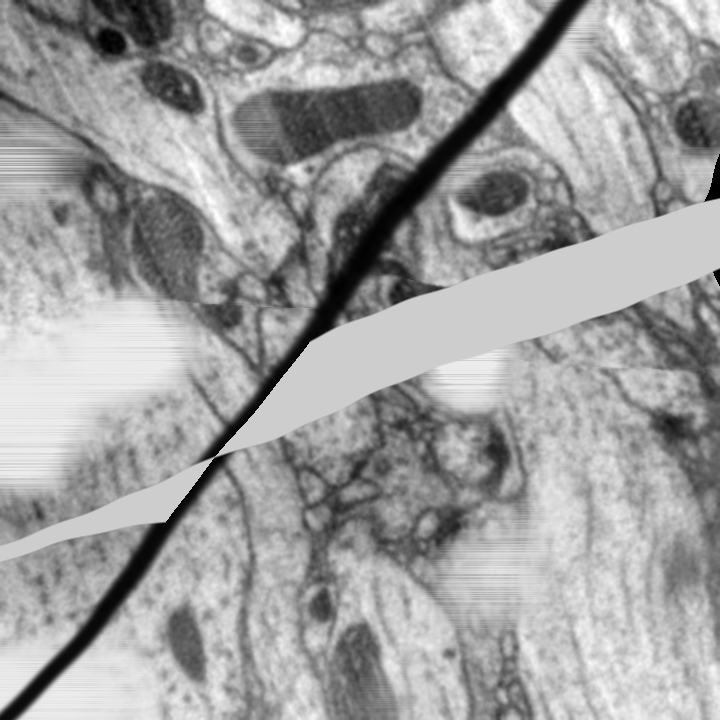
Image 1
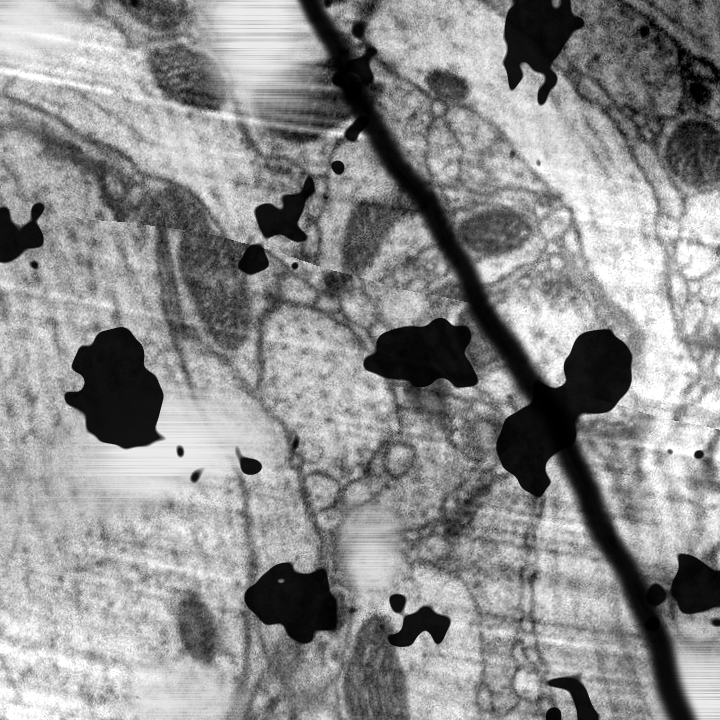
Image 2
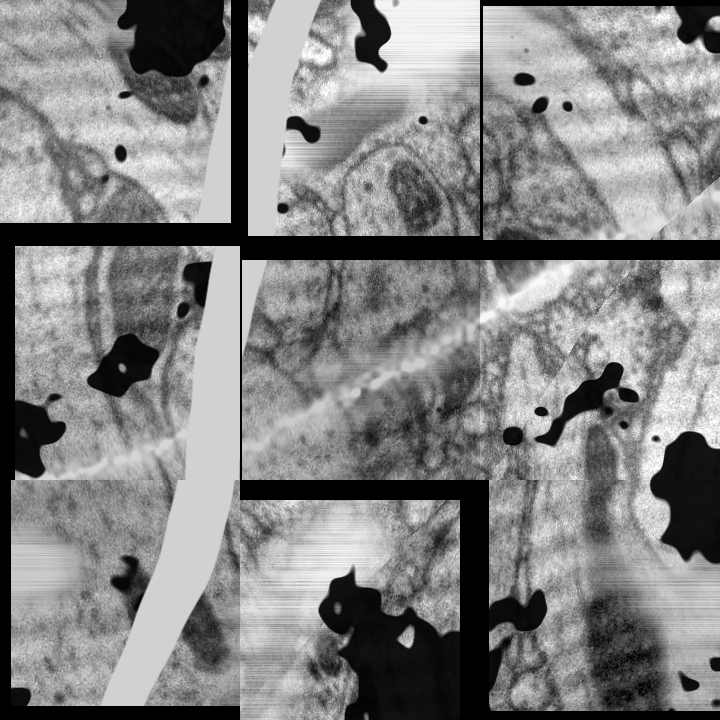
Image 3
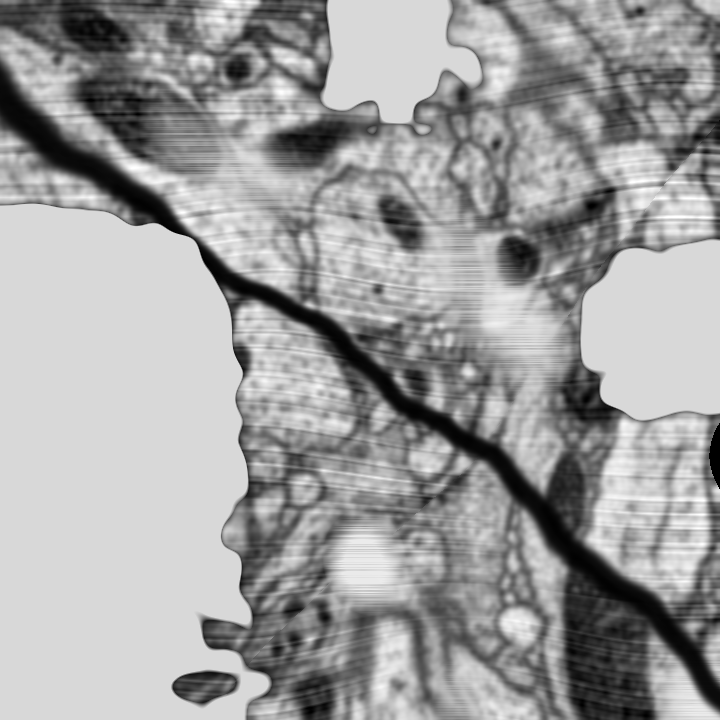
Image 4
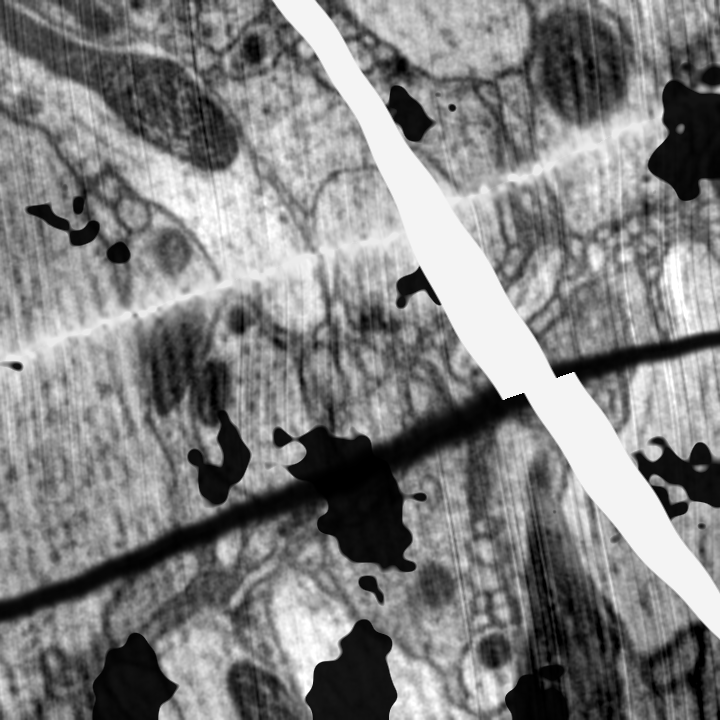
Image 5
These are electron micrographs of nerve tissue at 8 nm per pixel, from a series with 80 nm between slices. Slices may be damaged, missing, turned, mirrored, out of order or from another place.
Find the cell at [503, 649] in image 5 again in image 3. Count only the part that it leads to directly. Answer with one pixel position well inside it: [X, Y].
[527, 692]

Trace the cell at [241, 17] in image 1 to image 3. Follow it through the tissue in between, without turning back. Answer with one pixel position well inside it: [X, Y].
[309, 50]

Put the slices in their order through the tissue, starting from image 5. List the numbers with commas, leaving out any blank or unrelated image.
5, 4, 3, 2, 1

